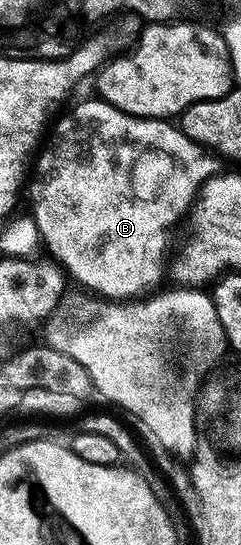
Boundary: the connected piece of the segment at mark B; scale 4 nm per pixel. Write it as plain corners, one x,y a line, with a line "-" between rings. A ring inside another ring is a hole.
100,98
92,99
75,105
69,113
66,111
52,125
51,131
48,133
47,139
36,157
35,167
32,169
31,179
27,184
29,200
33,203
31,215
35,226
38,227
40,243
43,245
44,251
47,250
54,256
50,257
60,265
66,277
72,283
73,280
77,283
74,285
80,286
82,289
88,290
90,293
110,302
129,302
134,298
141,298
146,294
152,293
158,287
156,284
164,278
165,259
169,256
169,228
175,227
188,212
190,215
191,209
194,207
203,187
213,177
218,175
217,162
219,160
208,148
204,148
202,144
197,144
191,138
187,138
187,134
183,134
180,127
168,119
148,120
142,116
132,116
115,106
111,106
106,100

